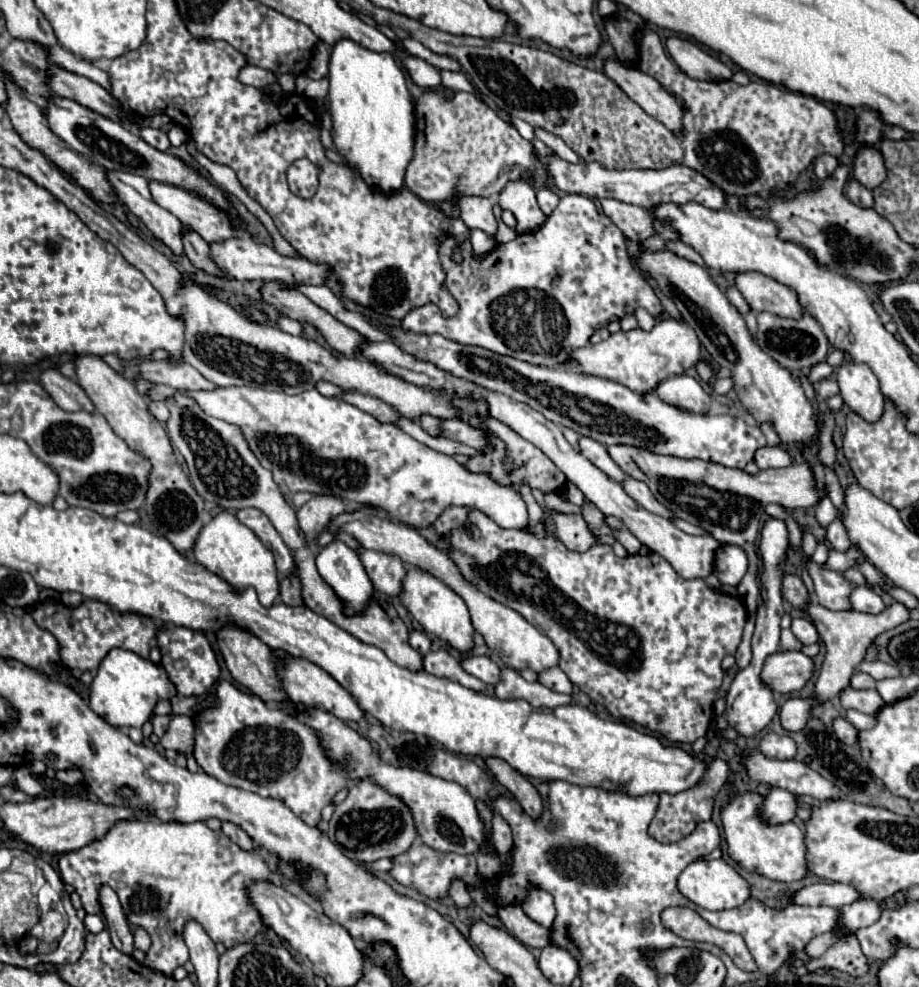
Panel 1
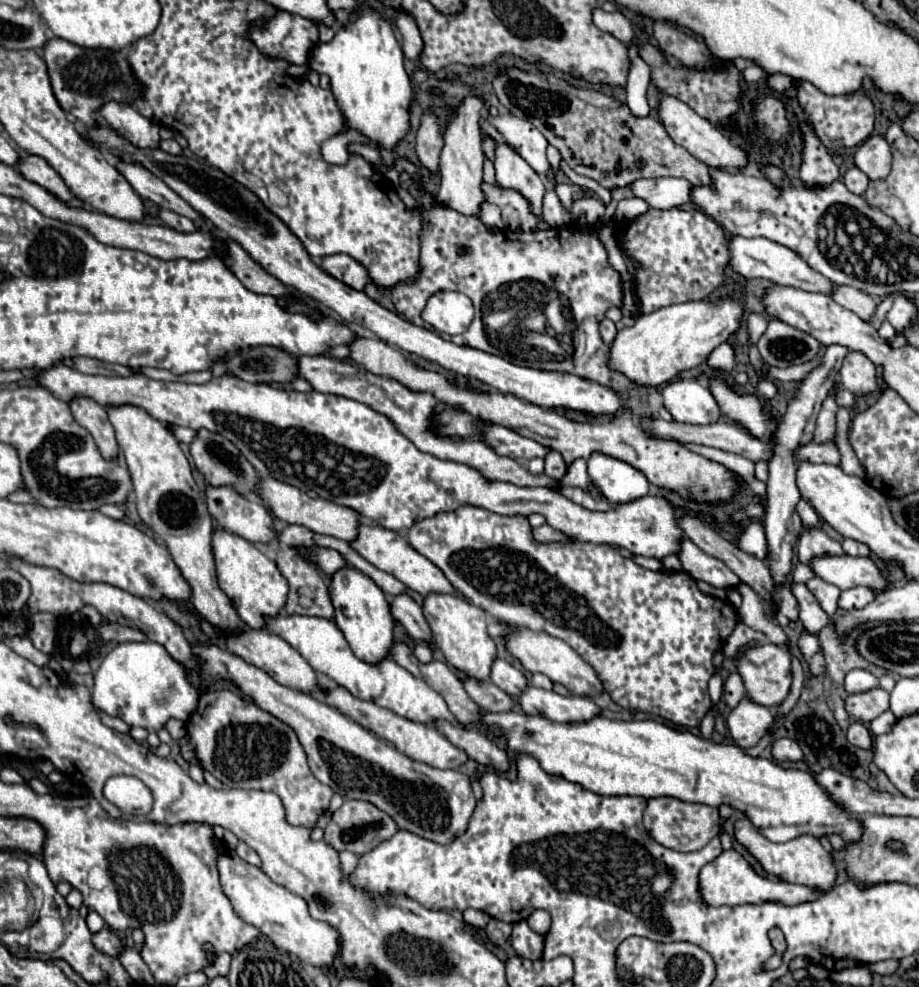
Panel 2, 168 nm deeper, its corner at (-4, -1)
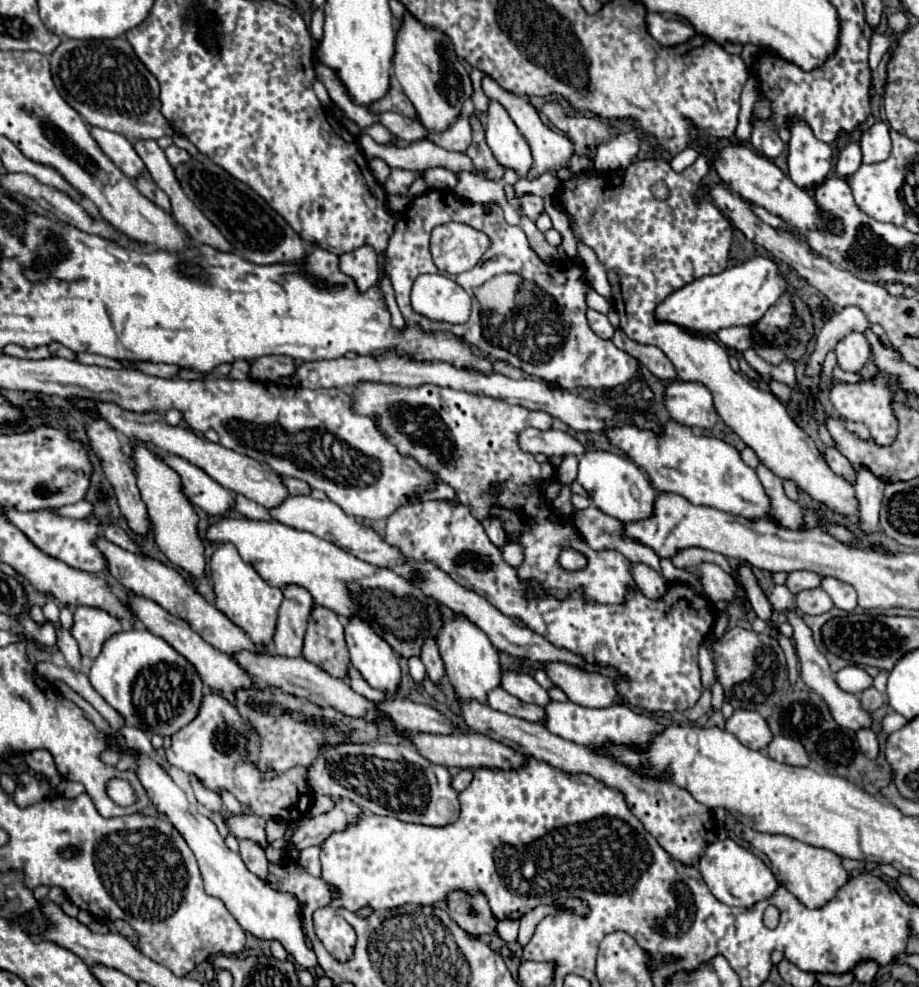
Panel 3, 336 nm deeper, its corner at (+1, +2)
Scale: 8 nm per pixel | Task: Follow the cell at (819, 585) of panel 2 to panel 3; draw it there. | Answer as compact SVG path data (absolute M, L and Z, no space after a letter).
M792 571L792 573L788 573L786 587L794 595L804 589L816 589L816 587L820 587L820 575L812 573L812 571Z

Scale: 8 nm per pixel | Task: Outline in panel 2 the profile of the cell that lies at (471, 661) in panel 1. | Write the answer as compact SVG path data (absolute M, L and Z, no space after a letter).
M495 660L491 668L491 682L497 684L503 692L507 692L513 698L519 698L529 686L523 672L505 660Z

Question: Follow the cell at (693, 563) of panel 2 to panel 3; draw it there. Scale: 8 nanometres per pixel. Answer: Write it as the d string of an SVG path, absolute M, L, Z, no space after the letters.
M702 563L698 567L698 573L700 573L700 583L704 587L704 595L710 601L716 603L720 599L730 599L730 603L734 603L736 585L734 585L734 579L726 575L726 571L722 571L714 563Z

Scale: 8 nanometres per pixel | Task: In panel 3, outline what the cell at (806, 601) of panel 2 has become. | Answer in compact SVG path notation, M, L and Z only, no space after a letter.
M808 589L796 595L796 607L804 615L822 615L828 613L834 603L824 589Z

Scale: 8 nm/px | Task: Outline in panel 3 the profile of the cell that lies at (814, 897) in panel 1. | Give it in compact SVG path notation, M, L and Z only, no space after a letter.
M732 839L712 843L700 857L698 869L702 873L704 883L708 885L710 893L726 905L752 907L754 903L758 903L762 899L770 899L776 893L776 889L780 887L780 883L776 881L772 871L762 863L762 859L758 859L756 855L752 855L750 851L746 851Z

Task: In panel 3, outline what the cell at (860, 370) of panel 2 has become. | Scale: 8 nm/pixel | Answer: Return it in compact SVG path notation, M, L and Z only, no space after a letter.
M862 333L846 335L836 347L836 357L838 357L840 369L850 371L850 373L860 371L870 357L870 347L868 347L866 337Z

